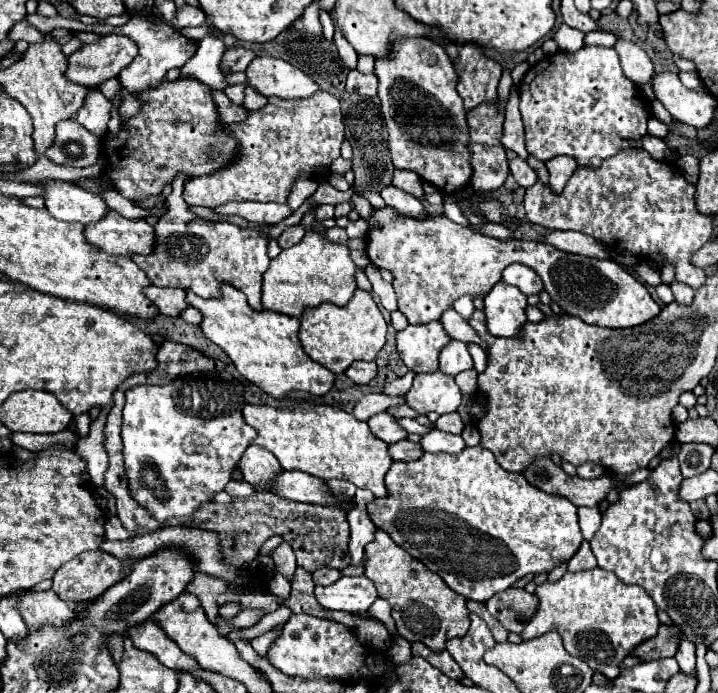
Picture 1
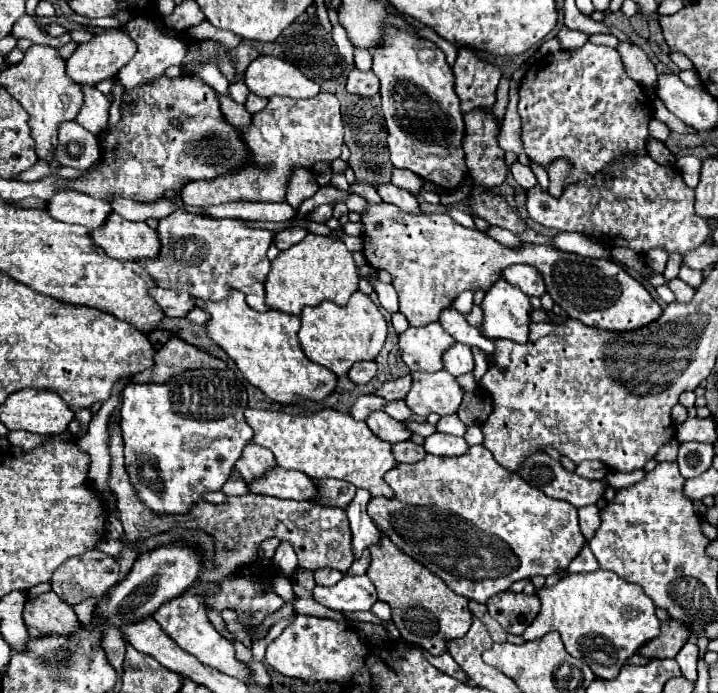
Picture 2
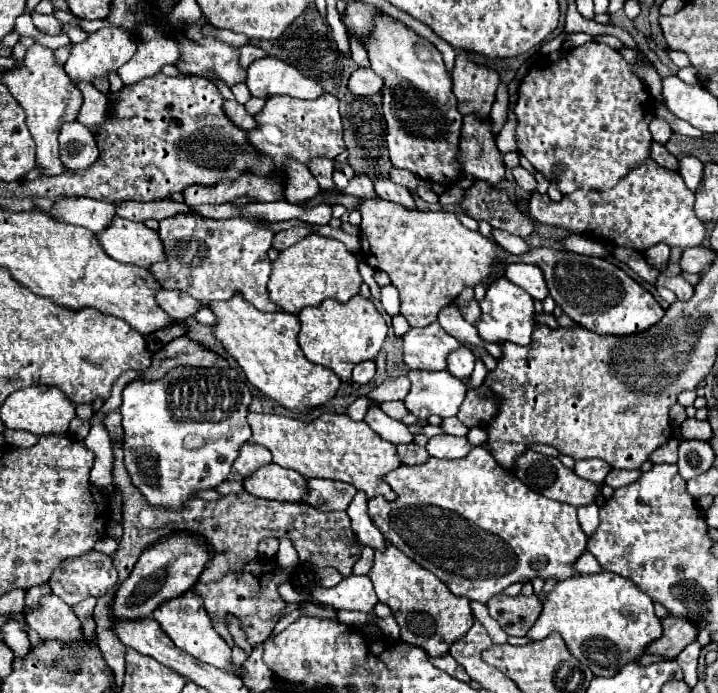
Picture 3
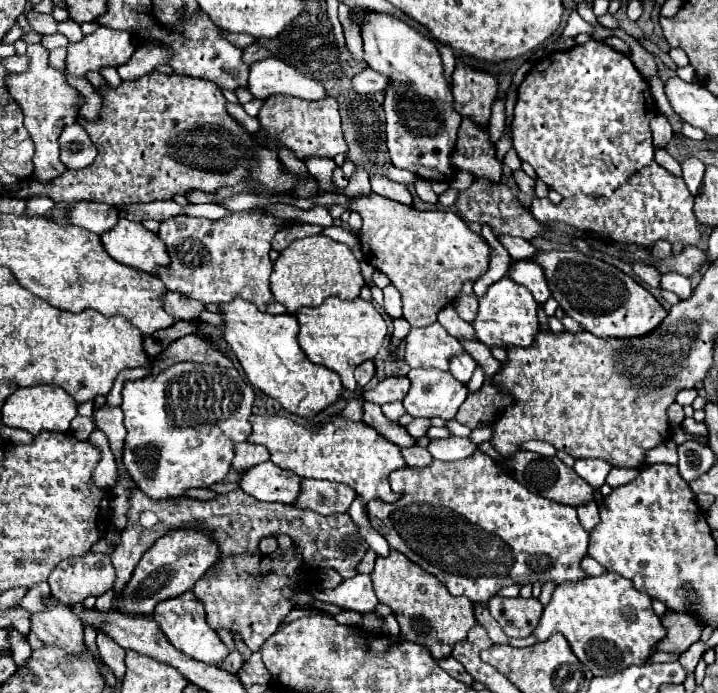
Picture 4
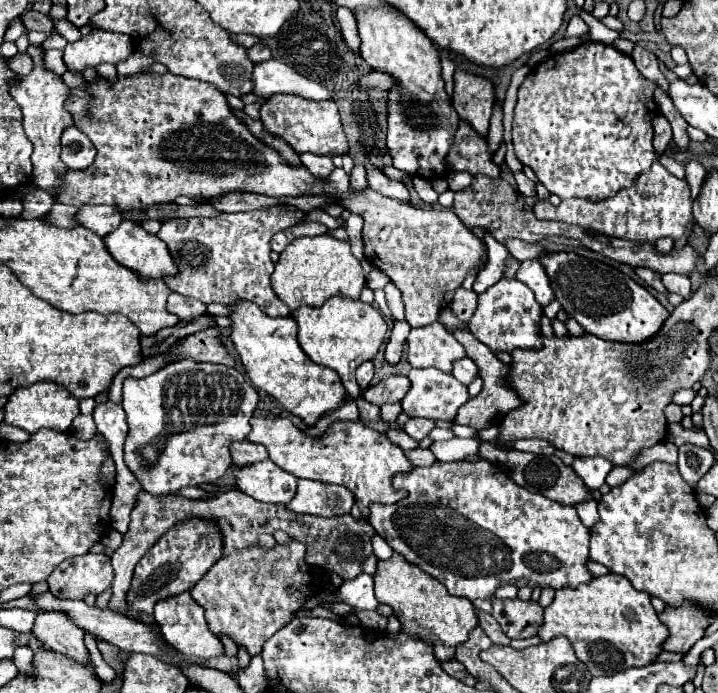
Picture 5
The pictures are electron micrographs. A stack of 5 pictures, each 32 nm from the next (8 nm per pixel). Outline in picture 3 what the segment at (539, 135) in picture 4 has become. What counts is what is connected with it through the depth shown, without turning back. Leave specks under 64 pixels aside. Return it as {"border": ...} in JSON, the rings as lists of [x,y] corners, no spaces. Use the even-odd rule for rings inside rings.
{"border":[[[586,42],[578,48],[558,50],[534,62],[520,82],[518,102],[514,108],[518,122],[518,152],[540,174],[544,174],[548,182],[556,180],[562,194],[572,194],[574,190],[608,192],[626,178],[632,168],[650,160],[652,136],[648,124],[654,118],[654,112],[656,106],[646,84],[632,72],[632,66],[614,48],[598,42]]]}

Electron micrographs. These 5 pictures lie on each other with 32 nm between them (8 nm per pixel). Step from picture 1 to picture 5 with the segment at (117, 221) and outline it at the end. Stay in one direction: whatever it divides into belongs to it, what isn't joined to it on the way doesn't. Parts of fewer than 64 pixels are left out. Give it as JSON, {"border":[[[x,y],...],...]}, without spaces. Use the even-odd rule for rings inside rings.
{"border":[[[124,220],[124,224],[104,240],[114,260],[136,272],[140,280],[178,274],[168,246],[158,236],[148,234],[142,226],[130,220]]]}

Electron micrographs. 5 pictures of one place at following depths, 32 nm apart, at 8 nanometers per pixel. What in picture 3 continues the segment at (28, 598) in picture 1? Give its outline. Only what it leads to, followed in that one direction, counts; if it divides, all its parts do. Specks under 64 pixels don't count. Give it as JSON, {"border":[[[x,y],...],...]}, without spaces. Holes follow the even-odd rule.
{"border":[[[52,594],[42,596],[40,608],[26,610],[26,620],[44,642],[60,640],[66,646],[76,646],[82,638],[82,624],[74,610]]]}

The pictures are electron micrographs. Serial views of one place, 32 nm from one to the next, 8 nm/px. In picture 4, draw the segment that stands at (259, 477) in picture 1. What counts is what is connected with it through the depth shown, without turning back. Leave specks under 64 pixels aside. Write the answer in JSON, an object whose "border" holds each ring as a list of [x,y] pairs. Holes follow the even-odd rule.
{"border":[[[240,442],[240,444],[236,444],[232,466],[238,472],[246,472],[248,468],[252,468],[252,466],[264,462],[264,460],[270,460],[270,452],[264,446],[250,444],[250,442]]]}

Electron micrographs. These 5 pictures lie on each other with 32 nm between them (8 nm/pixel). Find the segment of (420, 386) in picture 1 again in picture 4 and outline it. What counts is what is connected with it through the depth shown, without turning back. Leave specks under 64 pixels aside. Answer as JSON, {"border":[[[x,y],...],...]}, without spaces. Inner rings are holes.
{"border":[[[436,368],[410,370],[408,378],[410,378],[412,386],[410,386],[406,398],[402,400],[402,404],[406,408],[406,414],[410,414],[410,416],[424,416],[424,418],[438,416],[442,420],[452,420],[468,396],[468,388],[464,384],[460,384],[450,372],[440,372]]]}

